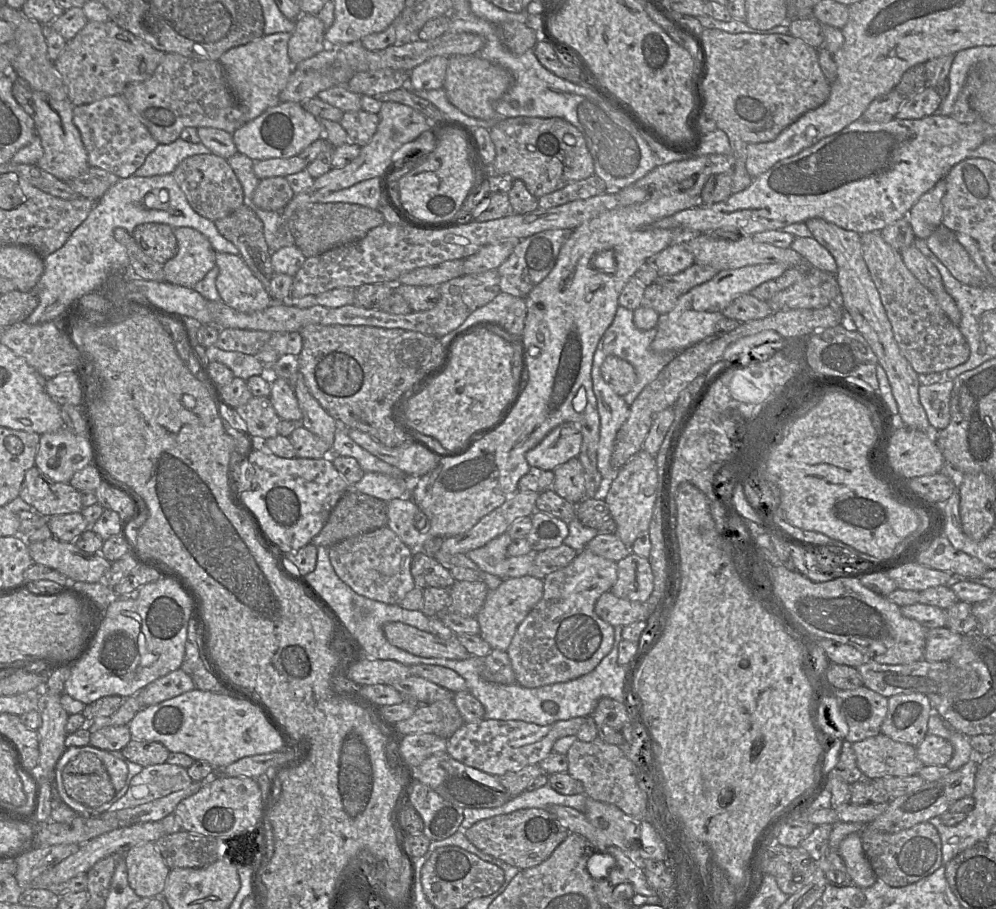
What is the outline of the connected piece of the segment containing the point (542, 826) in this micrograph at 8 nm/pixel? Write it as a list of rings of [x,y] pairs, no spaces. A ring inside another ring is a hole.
[[[525,808],[480,820],[464,830],[467,839],[480,851],[518,869],[545,861],[570,832],[556,815],[546,809]]]

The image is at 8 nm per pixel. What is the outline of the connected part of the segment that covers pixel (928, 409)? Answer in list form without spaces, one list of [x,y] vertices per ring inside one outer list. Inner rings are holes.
[[[954,380],[919,387],[920,402],[929,423],[937,431],[946,428],[950,423],[950,397],[953,387]]]

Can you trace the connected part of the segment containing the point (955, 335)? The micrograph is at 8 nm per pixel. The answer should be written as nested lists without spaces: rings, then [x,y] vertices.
[[[880,232],[860,235],[862,255],[870,276],[880,294],[881,302],[891,323],[894,338],[903,356],[918,374],[943,372],[965,363],[970,356],[969,345],[958,326],[954,325],[940,307],[936,297],[908,270],[901,253],[887,244]]]

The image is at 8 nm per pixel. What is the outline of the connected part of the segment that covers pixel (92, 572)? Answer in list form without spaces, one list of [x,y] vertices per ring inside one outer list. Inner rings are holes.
[[[54,537],[28,543],[28,550],[35,564],[63,573],[70,583],[103,581],[105,573],[111,567],[111,562],[101,553],[85,552],[74,543],[62,542]]]

